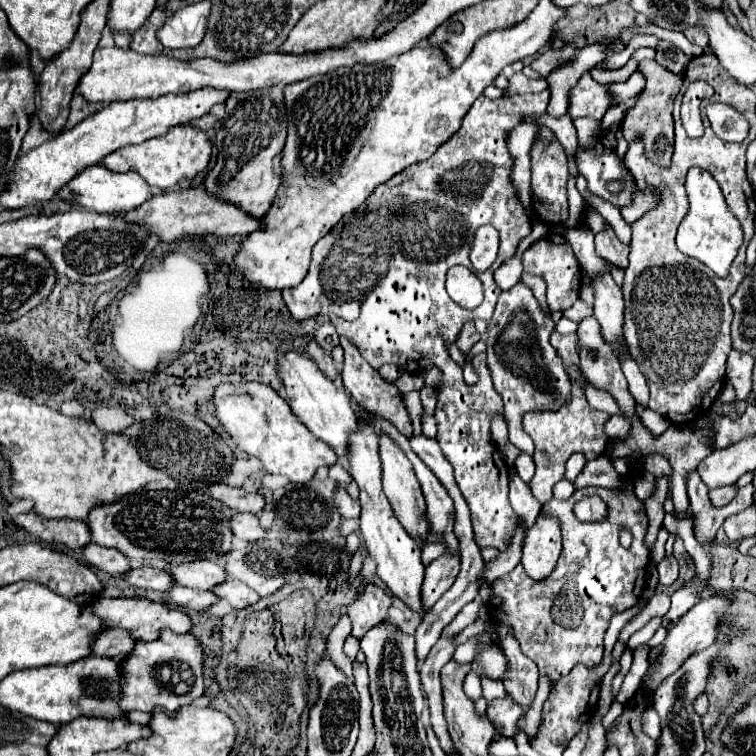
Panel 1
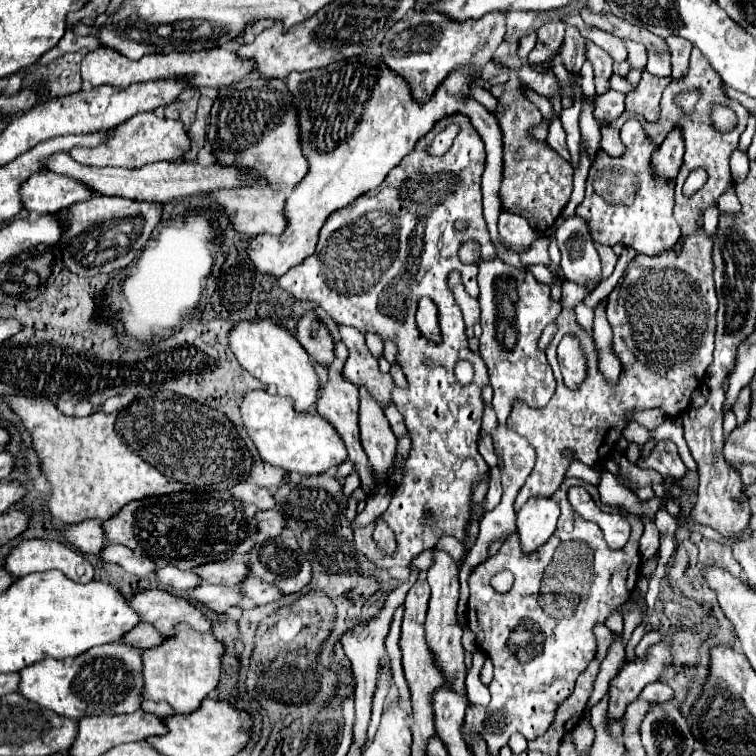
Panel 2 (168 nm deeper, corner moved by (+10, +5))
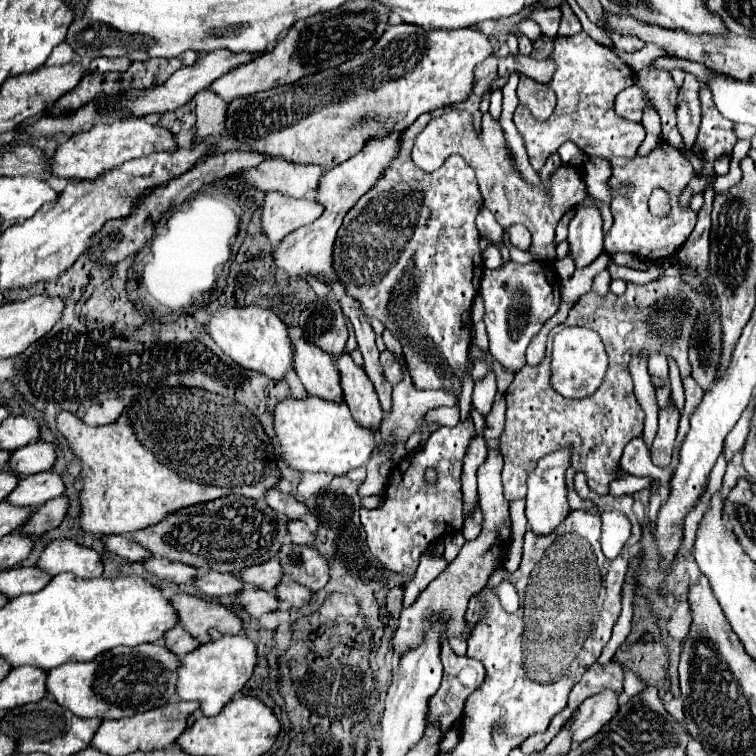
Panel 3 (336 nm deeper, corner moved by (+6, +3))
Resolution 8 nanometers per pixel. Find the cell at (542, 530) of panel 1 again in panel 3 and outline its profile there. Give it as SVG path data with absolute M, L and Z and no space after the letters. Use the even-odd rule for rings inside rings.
M558 450L548 456L544 456L536 470L530 472L528 476L528 496L526 496L526 518L534 534L546 536L550 534L570 512L568 500L566 500L566 484L564 484L564 474L570 464L570 452Z

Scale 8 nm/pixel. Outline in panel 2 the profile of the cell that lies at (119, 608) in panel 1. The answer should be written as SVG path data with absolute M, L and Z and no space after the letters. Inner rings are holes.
M144 590L130 600L130 606L140 614L144 622L156 626L162 634L174 636L176 624L190 624L198 632L210 632L210 620L186 598L164 592L164 590Z

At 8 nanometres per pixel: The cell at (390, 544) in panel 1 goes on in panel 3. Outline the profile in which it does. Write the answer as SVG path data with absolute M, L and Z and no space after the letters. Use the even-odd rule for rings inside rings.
M298 340L294 348L294 370L300 382L306 386L308 394L338 404L344 402L340 372L336 368L334 358L306 340Z

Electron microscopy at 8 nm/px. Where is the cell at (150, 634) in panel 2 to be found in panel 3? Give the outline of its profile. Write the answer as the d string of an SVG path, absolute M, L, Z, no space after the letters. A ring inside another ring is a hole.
M174 626L174 628L170 628L170 630L164 632L162 644L164 644L172 654L184 656L186 652L190 652L190 650L194 650L194 648L198 646L198 640L192 638L192 636L188 636L188 632L182 630L180 626Z

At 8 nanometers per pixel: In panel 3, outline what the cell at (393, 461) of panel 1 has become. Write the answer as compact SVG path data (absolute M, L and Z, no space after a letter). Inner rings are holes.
M348 354L336 358L336 364L342 376L342 390L346 392L346 404L354 420L364 428L372 428L372 432L378 432L384 414L378 404L374 386L370 384L370 378L366 376L364 368L356 366Z

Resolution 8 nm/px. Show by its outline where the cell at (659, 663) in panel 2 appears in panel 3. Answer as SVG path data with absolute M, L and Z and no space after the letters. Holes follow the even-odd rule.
M604 690L600 694L586 698L580 704L578 714L574 714L572 742L580 744L580 742L592 738L594 734L598 734L602 730L602 726L608 724L610 718L618 712L618 706L620 706L618 700L620 700L620 694L614 690Z

